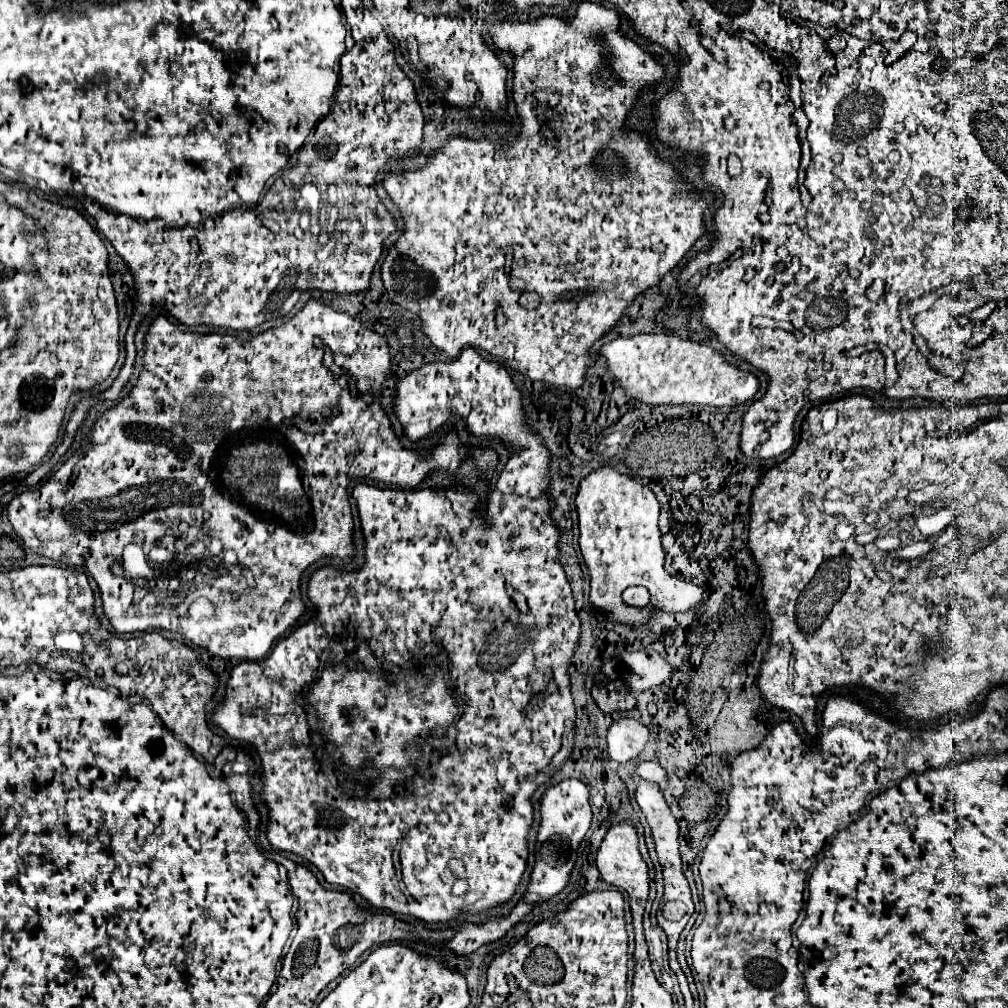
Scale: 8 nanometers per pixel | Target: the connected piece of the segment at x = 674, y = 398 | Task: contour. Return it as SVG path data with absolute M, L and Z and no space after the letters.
M649 333L635 337L617 337L601 347L601 355L607 359L609 373L621 383L621 387L635 399L651 405L661 403L691 403L711 407L733 407L749 401L759 391L757 375L739 369L725 361L725 357L705 345L677 335Z

